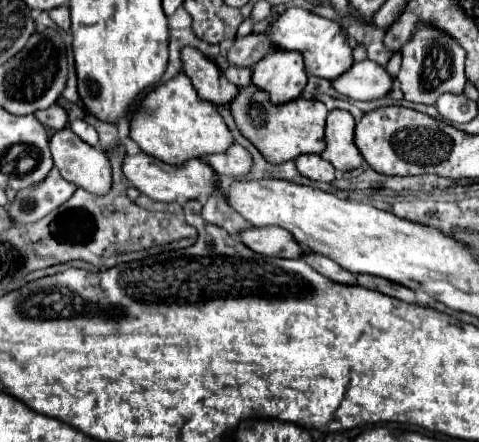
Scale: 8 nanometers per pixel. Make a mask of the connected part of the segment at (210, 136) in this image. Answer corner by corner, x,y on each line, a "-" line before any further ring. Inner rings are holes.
178,74
166,84
156,86
140,102
130,120
130,138
142,148
142,152
170,164
182,166
192,158
226,152
234,144
234,136
218,114
216,106
208,100
200,100
186,74

